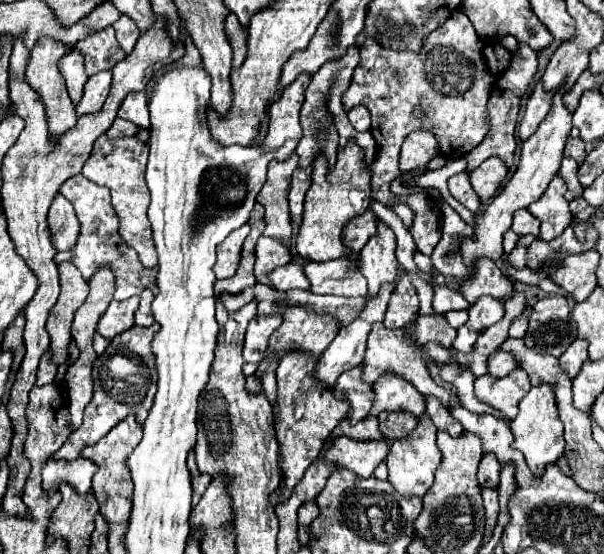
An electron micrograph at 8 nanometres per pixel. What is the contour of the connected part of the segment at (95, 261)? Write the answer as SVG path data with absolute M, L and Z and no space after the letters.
M75 175L67 179L67 183L63 183L61 189L65 189L65 197L74 206L79 223L81 223L81 233L79 233L77 245L65 253L57 253L55 261L57 263L71 261L81 271L83 279L91 279L95 271L99 271L101 267L111 267L111 271L115 273L113 299L117 301L140 295L143 289L157 289L155 285L157 269L145 269L141 261L137 259L137 253L129 245L125 245L123 237L119 235L119 219L111 207L109 191L85 179L83 175Z

